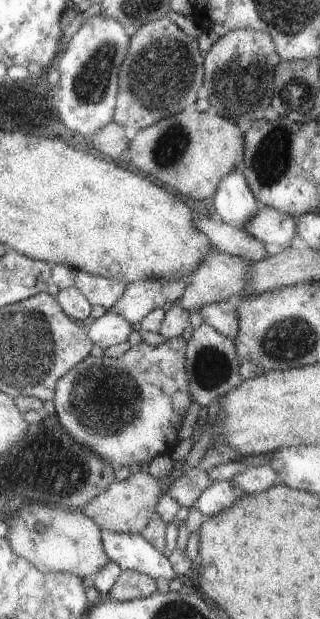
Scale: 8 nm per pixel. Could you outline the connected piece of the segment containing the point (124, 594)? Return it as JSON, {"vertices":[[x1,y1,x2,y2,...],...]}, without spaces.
{"vertices":[[122,570,110,586,107,597,114,601,126,601,149,596,156,591,155,579,136,570]]}

